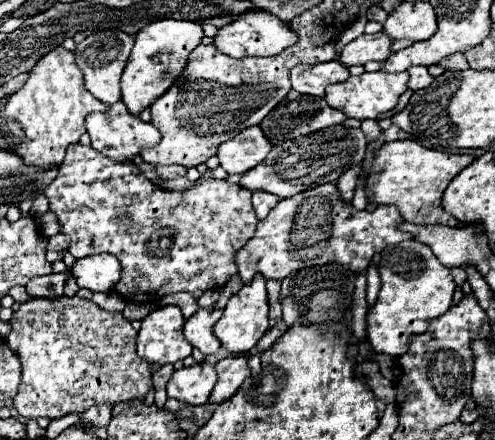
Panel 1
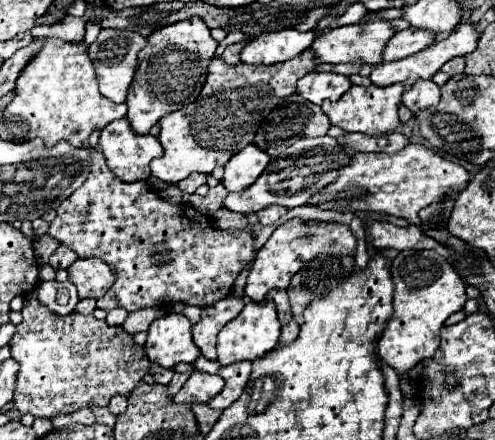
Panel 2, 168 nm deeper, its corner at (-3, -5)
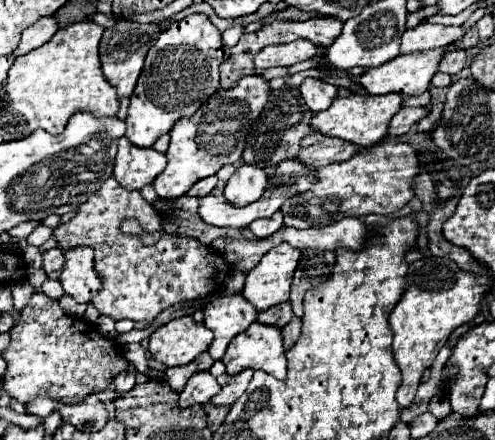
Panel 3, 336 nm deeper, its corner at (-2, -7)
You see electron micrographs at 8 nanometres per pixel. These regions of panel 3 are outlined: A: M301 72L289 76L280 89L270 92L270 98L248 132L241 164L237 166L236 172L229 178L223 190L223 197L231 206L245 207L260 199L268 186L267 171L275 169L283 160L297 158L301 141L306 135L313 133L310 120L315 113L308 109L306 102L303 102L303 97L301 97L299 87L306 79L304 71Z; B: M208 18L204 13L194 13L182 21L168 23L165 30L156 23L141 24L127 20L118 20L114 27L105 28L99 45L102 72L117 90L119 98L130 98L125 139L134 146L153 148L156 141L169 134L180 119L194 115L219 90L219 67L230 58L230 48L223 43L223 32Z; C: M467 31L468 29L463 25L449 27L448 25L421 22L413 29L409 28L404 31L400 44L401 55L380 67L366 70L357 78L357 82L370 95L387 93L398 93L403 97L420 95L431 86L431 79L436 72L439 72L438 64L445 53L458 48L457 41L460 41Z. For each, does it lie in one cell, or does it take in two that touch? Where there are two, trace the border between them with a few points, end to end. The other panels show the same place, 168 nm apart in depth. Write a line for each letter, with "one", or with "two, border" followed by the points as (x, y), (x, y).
A: two, border (241, 164), (259, 166), (266, 171)
B: two, border (162, 29), (154, 44), (146, 53), (130, 97)
C: two, border (456, 44), (453, 43), (444, 47), (401, 54)

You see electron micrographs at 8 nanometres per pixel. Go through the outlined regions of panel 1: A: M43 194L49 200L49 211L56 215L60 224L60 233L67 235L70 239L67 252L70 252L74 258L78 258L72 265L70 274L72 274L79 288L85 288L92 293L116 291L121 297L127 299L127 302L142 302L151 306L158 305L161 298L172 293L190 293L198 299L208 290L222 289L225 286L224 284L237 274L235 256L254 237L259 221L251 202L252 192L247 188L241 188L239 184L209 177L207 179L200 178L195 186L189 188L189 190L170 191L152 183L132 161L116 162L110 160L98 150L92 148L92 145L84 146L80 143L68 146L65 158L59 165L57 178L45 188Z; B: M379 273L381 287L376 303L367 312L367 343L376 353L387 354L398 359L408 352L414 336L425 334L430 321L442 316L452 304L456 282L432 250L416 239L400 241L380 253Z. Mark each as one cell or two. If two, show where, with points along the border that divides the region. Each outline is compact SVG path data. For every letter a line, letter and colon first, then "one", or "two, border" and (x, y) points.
A: two, border (78, 258), (96, 252), (113, 255), (121, 267), (113, 290)
B: one

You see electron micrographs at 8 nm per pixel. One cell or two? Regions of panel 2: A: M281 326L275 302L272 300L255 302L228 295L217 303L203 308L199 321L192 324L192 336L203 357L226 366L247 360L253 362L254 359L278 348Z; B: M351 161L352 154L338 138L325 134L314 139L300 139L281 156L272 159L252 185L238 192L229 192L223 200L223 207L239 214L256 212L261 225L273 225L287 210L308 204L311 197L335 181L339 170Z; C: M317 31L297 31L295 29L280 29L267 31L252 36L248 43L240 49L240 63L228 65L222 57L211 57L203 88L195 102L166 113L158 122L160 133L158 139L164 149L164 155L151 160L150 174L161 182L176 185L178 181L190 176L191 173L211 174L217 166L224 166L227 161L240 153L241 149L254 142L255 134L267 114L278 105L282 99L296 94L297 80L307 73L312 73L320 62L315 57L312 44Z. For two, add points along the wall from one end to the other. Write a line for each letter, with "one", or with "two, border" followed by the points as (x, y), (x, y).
A: two, border (245, 299), (242, 308), (216, 336), (216, 360)
B: two, border (288, 209), (280, 204), (269, 204), (256, 212)
C: two, border (311, 46), (309, 45), (292, 58), (282, 62), (271, 64), (240, 62)

